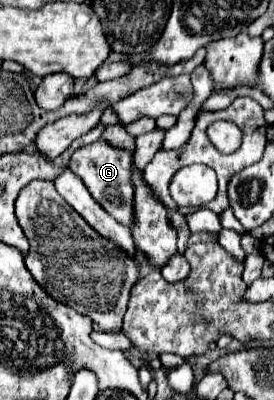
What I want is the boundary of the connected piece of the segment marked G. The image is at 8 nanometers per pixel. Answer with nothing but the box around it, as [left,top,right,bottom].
[68,139,134,225]

